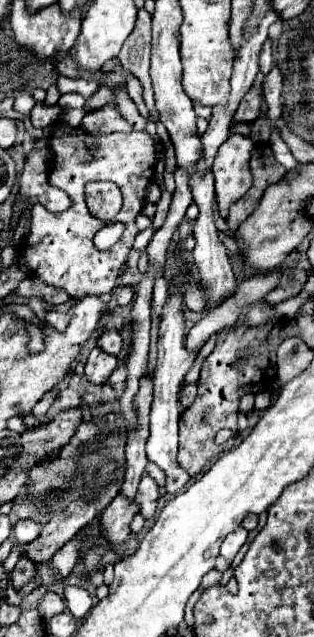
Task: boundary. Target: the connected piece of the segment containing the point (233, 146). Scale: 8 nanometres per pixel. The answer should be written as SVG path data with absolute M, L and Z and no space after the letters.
M232 134L230 140L226 140L214 158L212 172L216 176L216 198L220 214L226 218L228 208L242 198L250 186L252 186L252 174L250 174L250 154L252 154L252 140L234 140L242 138L238 134Z

